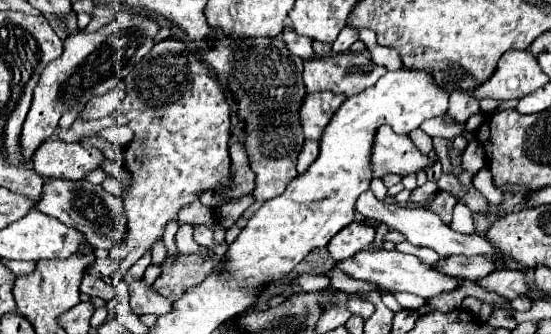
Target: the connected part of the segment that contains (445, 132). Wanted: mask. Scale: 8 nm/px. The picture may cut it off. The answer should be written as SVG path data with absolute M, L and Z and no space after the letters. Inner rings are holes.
M436 117L436 119L432 119L432 121L430 121L430 119L424 121L424 123L420 125L420 129L424 129L430 137L444 137L444 139L456 137L456 135L460 135L460 133L464 131L464 127L454 127L454 125L442 123L440 117Z

